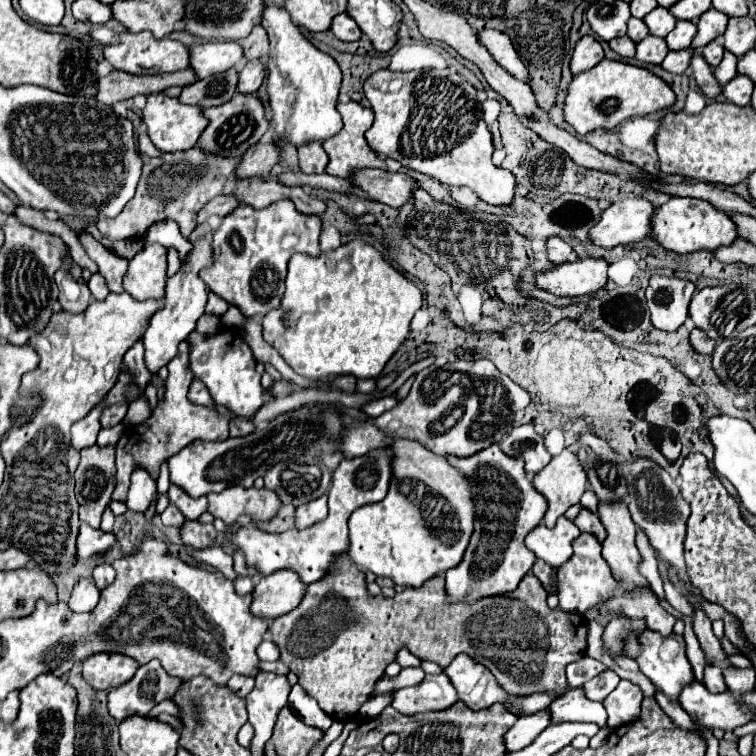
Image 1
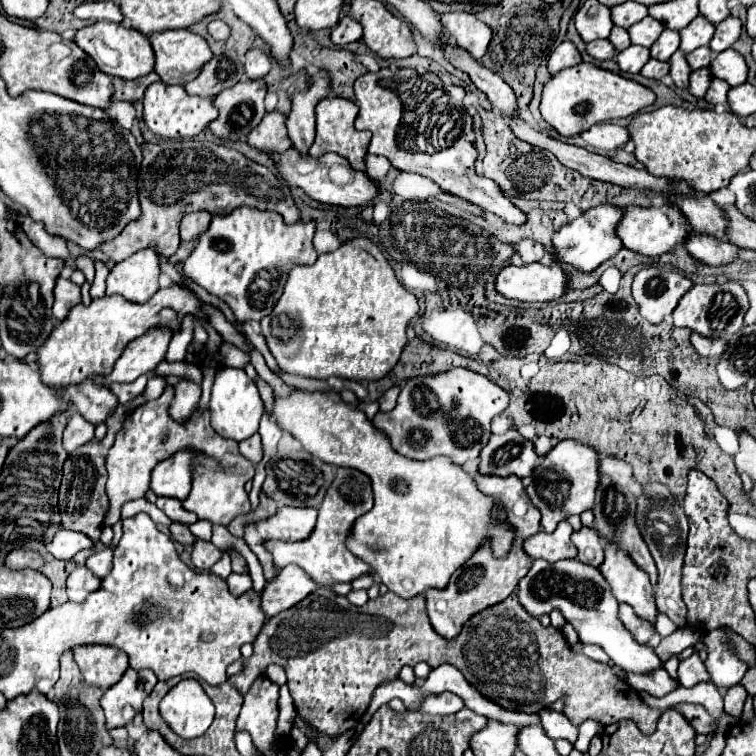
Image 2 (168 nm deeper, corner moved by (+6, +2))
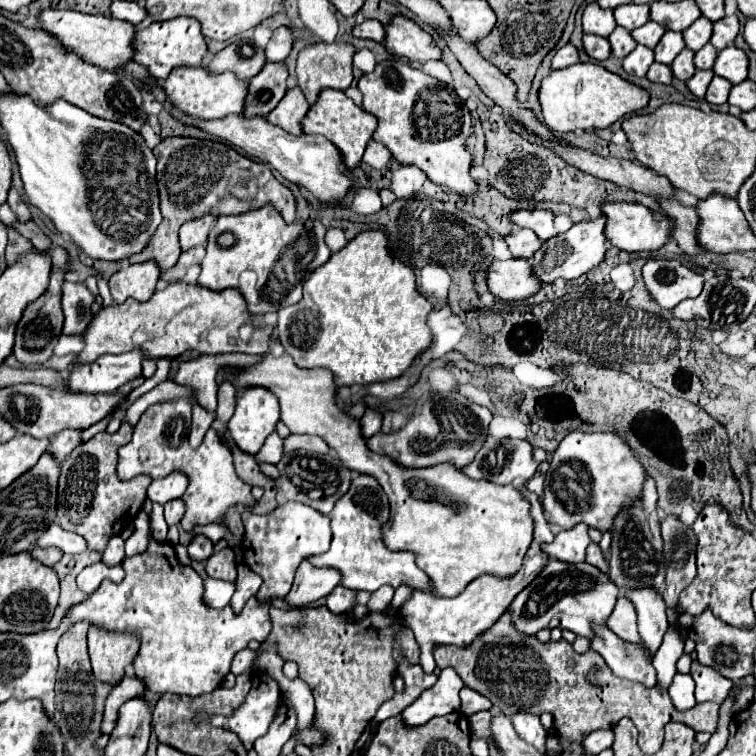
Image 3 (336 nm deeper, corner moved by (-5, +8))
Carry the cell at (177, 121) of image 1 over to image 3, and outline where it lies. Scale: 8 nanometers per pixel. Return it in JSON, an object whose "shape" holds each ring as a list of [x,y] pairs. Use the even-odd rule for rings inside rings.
{"shape":[[[205,66],[201,68],[175,68],[167,80],[161,82],[163,92],[183,112],[185,116],[199,116],[199,120],[217,120],[229,114],[241,114],[243,112],[243,98],[247,94],[247,84],[235,78],[233,72],[223,72],[217,76],[211,76]]]}

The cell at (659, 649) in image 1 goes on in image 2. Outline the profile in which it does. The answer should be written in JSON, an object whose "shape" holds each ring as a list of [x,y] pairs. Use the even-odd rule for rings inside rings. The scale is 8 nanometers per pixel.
{"shape":[[[534,560],[530,572],[520,580],[516,596],[524,610],[534,618],[550,614],[552,610],[560,610],[566,622],[574,626],[582,644],[600,646],[610,656],[610,660],[622,670],[646,672],[662,666],[652,648],[634,642],[632,634],[624,630],[622,622],[618,620],[618,602],[612,596],[608,582],[594,566],[584,566],[576,560],[560,560],[556,564]]]}

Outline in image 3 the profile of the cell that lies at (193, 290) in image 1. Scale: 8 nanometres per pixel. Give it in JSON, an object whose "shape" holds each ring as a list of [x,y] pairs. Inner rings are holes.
{"shape":[[[135,348],[127,354],[105,354],[91,364],[75,366],[67,384],[71,392],[99,394],[99,392],[115,392],[119,386],[141,376],[143,362],[147,354],[141,348]]]}

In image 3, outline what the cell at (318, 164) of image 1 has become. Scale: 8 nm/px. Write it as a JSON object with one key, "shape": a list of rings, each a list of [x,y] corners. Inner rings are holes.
{"shape":[[[317,42],[299,52],[297,86],[303,90],[309,106],[315,106],[323,88],[349,88],[351,58],[355,48],[345,42]]]}

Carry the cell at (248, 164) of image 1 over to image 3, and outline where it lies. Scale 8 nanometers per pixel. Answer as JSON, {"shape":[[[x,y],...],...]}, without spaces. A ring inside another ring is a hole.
{"shape":[[[291,88],[291,90],[287,90],[285,98],[277,104],[277,108],[267,116],[267,120],[273,126],[279,126],[285,132],[299,136],[299,134],[303,134],[301,120],[305,118],[307,110],[309,110],[309,104],[307,104],[303,92],[299,88]]]}

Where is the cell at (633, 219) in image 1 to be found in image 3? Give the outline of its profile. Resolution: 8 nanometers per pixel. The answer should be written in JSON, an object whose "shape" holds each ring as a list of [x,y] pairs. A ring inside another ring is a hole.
{"shape":[[[597,216],[593,220],[583,220],[579,224],[573,224],[567,232],[547,240],[529,262],[533,264],[533,272],[541,278],[543,284],[551,284],[555,278],[573,280],[597,268],[605,260],[605,252],[607,252],[605,244],[607,238],[603,236],[603,216]]]}

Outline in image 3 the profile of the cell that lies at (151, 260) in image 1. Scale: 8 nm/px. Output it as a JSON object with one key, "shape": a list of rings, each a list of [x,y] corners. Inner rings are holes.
{"shape":[[[147,260],[143,264],[131,264],[129,268],[115,272],[109,278],[109,288],[117,304],[125,302],[127,296],[143,302],[149,300],[149,296],[155,292],[159,278],[161,272],[159,268],[155,268],[155,260]]]}

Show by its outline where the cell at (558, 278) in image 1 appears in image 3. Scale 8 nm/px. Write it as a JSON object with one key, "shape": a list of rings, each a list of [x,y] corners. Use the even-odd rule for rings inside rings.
{"shape":[[[523,258],[495,260],[487,270],[487,286],[495,298],[525,300],[543,288],[543,282],[531,272],[531,262]]]}

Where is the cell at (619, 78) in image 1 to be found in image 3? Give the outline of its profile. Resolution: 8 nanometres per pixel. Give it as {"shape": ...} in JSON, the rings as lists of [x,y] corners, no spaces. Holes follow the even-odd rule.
{"shape":[[[579,62],[563,70],[553,70],[541,82],[539,100],[543,108],[543,122],[553,132],[573,132],[577,128],[583,128],[583,130],[607,128],[619,118],[623,118],[625,114],[645,108],[651,96],[647,96],[643,88],[605,70],[597,62],[587,62],[587,64]]]}

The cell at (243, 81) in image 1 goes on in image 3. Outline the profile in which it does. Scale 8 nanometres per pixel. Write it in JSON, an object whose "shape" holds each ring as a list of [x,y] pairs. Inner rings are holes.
{"shape":[[[281,26],[273,32],[267,48],[265,48],[265,56],[267,62],[285,62],[285,58],[289,56],[293,46],[293,36],[291,36],[291,28]]]}

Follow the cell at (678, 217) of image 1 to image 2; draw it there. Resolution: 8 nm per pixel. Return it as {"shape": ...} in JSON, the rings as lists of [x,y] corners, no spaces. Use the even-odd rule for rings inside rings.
{"shape":[[[628,206],[624,208],[622,220],[616,226],[616,236],[622,240],[622,246],[642,254],[642,256],[660,256],[668,250],[672,250],[676,244],[682,244],[688,236],[688,222],[684,222],[684,216],[676,206],[660,206],[660,208],[640,208],[640,206]]]}

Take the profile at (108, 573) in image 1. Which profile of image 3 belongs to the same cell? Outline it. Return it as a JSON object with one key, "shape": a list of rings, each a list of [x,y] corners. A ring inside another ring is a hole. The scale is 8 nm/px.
{"shape":[[[113,536],[103,552],[103,564],[107,566],[117,566],[121,564],[125,558],[125,548],[123,548],[123,538],[121,536]]]}

